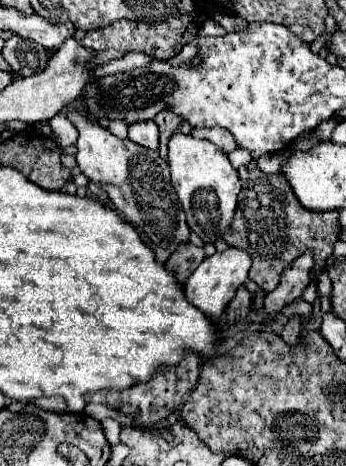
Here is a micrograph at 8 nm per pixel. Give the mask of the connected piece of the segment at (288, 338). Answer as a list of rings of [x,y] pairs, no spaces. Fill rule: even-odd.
[[[289,318],[287,326],[281,332],[281,338],[285,342],[289,342],[289,346],[297,346],[299,342],[299,334],[301,334],[301,326],[299,326],[299,318]]]

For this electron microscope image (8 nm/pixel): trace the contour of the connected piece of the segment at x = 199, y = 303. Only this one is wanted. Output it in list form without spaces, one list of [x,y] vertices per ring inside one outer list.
[[[229,248],[229,250],[221,252],[221,254],[213,254],[213,256],[205,258],[199,264],[199,268],[189,276],[189,280],[185,284],[185,298],[195,308],[199,308],[213,324],[217,324],[219,318],[221,318],[221,314],[223,314],[223,310],[233,300],[237,288],[241,284],[245,284],[249,266],[251,266],[249,254],[243,252],[243,250],[239,250],[239,248]]]

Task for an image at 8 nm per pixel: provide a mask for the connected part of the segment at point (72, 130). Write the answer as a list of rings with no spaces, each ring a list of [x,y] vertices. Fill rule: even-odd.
[[[59,113],[48,121],[55,135],[55,141],[61,148],[75,145],[78,139],[78,131],[75,126],[67,120],[66,116]]]

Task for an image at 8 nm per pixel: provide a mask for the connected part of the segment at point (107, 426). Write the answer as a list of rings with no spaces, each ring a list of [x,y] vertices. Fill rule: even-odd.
[[[105,418],[105,420],[101,422],[101,426],[103,426],[103,432],[107,434],[107,442],[111,442],[111,446],[115,446],[115,444],[119,442],[121,424],[119,424],[117,420],[113,420],[113,418]]]

